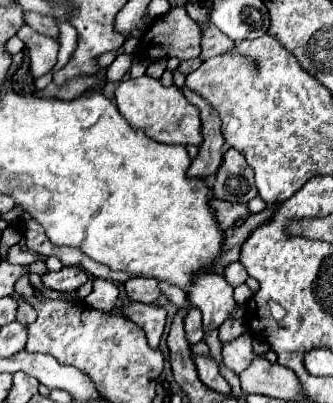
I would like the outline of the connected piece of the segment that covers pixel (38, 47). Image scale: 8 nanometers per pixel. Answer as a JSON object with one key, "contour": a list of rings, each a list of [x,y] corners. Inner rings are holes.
{"contour":[[[22,24],[22,28],[18,30],[18,38],[28,46],[30,72],[32,72],[34,80],[48,74],[56,64],[58,42],[54,38],[46,38],[46,36],[34,32],[28,24]]]}

